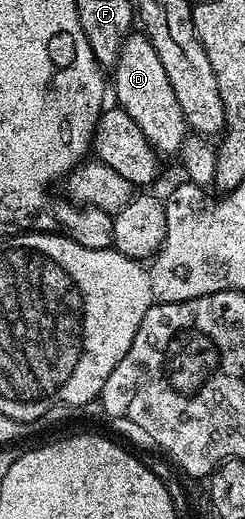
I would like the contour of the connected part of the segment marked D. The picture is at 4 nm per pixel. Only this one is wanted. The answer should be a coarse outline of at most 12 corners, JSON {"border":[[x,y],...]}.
{"border":[[141,31],[112,67],[117,108],[154,152],[181,154],[188,132],[172,83]]}

